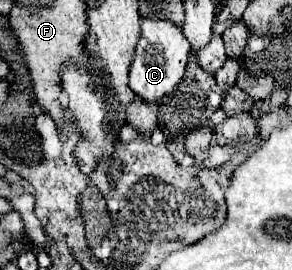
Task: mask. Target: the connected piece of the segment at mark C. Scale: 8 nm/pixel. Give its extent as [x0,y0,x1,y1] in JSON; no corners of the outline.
[129,16,191,102]

